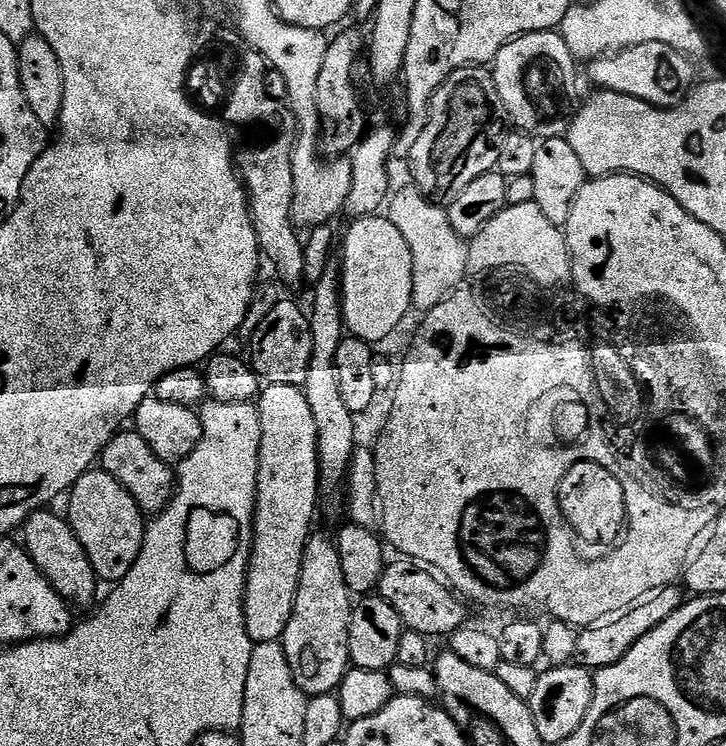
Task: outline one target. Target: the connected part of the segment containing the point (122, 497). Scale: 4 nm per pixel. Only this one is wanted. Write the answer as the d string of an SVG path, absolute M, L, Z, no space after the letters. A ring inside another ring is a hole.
M93 470L78 478L67 500L66 519L72 525L78 542L82 542L82 550L86 550L97 577L101 581L111 582L126 578L142 550L146 531L145 513L141 512L138 502L134 502L126 486L122 486L122 482L106 471Z

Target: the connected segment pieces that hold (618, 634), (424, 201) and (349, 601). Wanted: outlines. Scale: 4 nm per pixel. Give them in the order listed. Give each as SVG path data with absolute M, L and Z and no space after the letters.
M679 587L664 588L661 592L652 593L644 603L635 604L627 612L621 612L619 616L593 624L590 628L579 629L576 633L573 661L580 667L589 670L605 668L618 662L631 650L634 642L638 642L643 636L650 634L650 630L654 630L654 626L658 626L666 618L670 618L670 614L674 614L685 603L685 593Z
M415 186L404 188L390 200L390 219L406 238L412 255L412 307L417 313L427 314L434 306L448 299L464 281L468 269L468 250L465 241L454 230L447 211L433 202Z
M320 530L313 531L308 537L302 558L302 570L298 590L294 598L294 610L286 626L282 643L286 650L286 660L290 662L290 672L294 680L304 691L305 696L321 696L327 692L335 693L344 675L348 673L352 655L350 654L350 618L354 607L354 593L346 586L346 577L342 575L342 558L338 558L336 541L331 535L323 536Z

